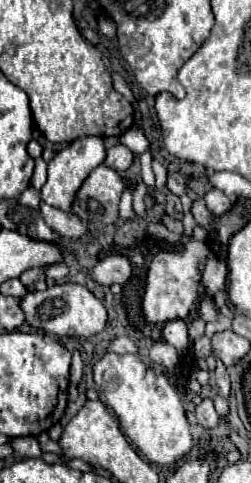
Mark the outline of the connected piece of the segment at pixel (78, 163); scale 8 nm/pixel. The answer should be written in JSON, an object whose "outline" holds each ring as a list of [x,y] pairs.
{"outline":[[[85,136],[85,138],[79,138],[79,140],[71,142],[65,150],[57,152],[55,158],[49,162],[49,176],[47,176],[45,186],[41,188],[41,200],[47,202],[49,206],[55,206],[59,210],[69,212],[71,204],[73,204],[73,198],[75,198],[77,190],[81,188],[83,180],[89,176],[89,172],[93,168],[103,164],[103,160],[105,160],[105,146],[103,146],[101,138]]]}

